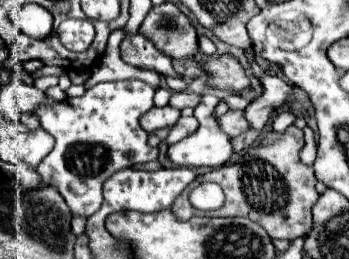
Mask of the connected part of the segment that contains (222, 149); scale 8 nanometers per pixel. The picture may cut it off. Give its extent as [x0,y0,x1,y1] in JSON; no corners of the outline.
[168,94,232,168]

